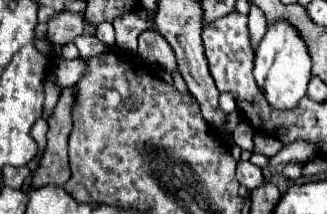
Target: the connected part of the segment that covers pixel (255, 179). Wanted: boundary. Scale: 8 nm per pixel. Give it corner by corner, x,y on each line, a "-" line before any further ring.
239,162
237,164
237,180
247,188
253,190
263,182
263,172
259,166
251,164
251,162

